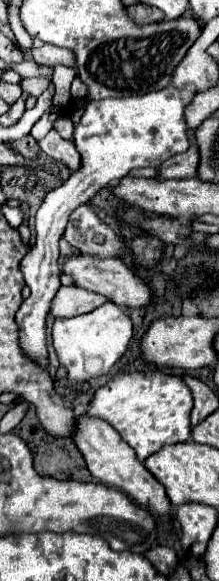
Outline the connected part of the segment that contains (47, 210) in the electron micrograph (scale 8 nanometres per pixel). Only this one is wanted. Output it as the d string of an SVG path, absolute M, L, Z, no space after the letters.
M168 86L158 92L148 92L142 96L128 98L104 98L98 102L88 102L80 122L74 128L74 144L80 152L80 170L56 190L48 192L42 206L36 212L36 230L38 240L24 256L20 268L24 272L26 284L32 294L20 306L16 322L20 328L20 346L22 350L40 366L48 366L46 350L46 316L50 302L60 288L60 270L58 270L58 240L64 234L68 216L80 204L86 204L96 192L108 184L124 178L134 168L160 166L172 154L182 154L188 150L188 126L184 120L184 108L198 94L196 86L184 86L176 90Z

